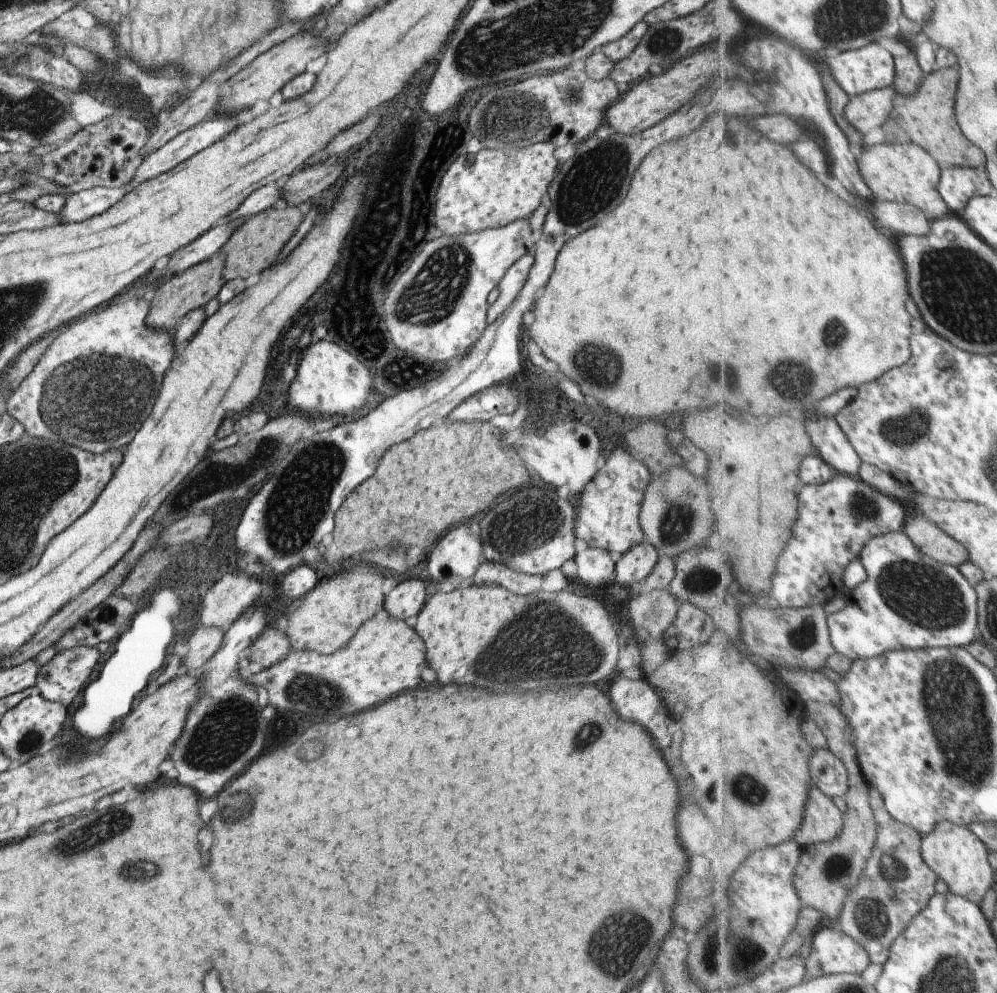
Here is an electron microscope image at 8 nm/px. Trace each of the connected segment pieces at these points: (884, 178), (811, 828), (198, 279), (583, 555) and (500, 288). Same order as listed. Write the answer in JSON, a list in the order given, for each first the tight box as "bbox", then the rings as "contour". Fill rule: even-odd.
[{"bbox":[858,144,951,219],"contour":[[[916,144],[866,145],[858,154],[861,174],[877,198],[891,202],[909,203],[920,208],[929,219],[942,219],[951,214],[948,202],[940,193],[943,171],[935,158]]]},{"bbox":[794,784,844,846],"contour":[[[811,784],[811,792],[804,807],[804,822],[794,838],[801,846],[831,842],[844,828],[844,813],[837,808],[819,786]]]},{"bbox":[144,251,225,332],"contour":[[[220,251],[215,252],[213,258],[210,256],[190,266],[182,273],[176,274],[155,288],[155,296],[150,301],[148,314],[144,319],[144,326],[155,331],[169,330],[169,332],[172,332],[185,314],[199,308],[199,306],[204,306],[211,298],[216,297],[225,281],[221,274],[224,262],[223,254]]]},{"bbox":[574,547,614,586],"contour":[[[587,547],[574,554],[577,577],[587,586],[603,586],[614,579],[614,558],[612,554],[596,547]]]},{"bbox":[486,253,534,324],"contour":[[[529,253],[517,258],[515,262],[505,271],[503,278],[497,284],[497,298],[492,304],[488,304],[486,310],[486,324],[497,322],[503,312],[507,312],[507,306],[515,300],[523,284],[527,282],[529,267],[534,257]]]}]

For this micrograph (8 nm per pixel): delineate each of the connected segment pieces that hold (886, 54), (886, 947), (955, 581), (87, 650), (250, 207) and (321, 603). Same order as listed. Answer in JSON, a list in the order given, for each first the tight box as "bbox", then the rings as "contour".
[{"bbox":[824,43,896,96],"contour":[[[878,43],[868,44],[860,49],[841,51],[837,56],[824,59],[833,78],[850,96],[887,88],[896,82],[896,59],[887,48]]]},{"bbox":[839,786,940,964],"contour":[[[870,786],[871,808],[877,820],[877,842],[870,859],[873,878],[859,880],[845,901],[839,927],[851,938],[860,942],[873,962],[888,964],[893,944],[912,925],[913,919],[927,908],[936,896],[935,883],[940,876],[925,862],[922,854],[923,835],[917,828],[905,824],[889,812],[884,795],[875,786]]]},{"bbox":[828,531,980,660],"contour":[[[903,531],[887,533],[881,536],[881,538],[872,538],[872,540],[868,542],[868,545],[865,546],[863,552],[864,553],[861,554],[861,564],[864,566],[867,575],[862,581],[849,586],[849,591],[844,595],[847,606],[842,611],[832,613],[828,616],[831,640],[833,640],[833,646],[835,646],[837,652],[854,660],[871,659],[892,650],[963,647],[980,639],[979,595],[977,594],[976,587],[965,578],[965,574],[961,572],[959,567],[953,566],[953,564],[937,562],[936,559],[925,554],[924,551],[912,541],[910,536],[906,535]]]},{"bbox":[35,646,99,708],"contour":[[[77,646],[64,649],[40,666],[35,691],[47,701],[67,708],[97,668],[99,652],[95,647]]]},{"bbox":[224,184,281,222],"contour":[[[275,184],[262,186],[249,194],[241,202],[241,206],[233,214],[229,214],[227,218],[224,218],[224,221],[231,222],[231,220],[239,220],[239,218],[248,219],[250,216],[259,214],[259,212],[263,212],[267,208],[279,205],[280,201],[281,187],[277,187]]]},{"bbox":[285,572,383,655],"contour":[[[344,572],[325,581],[319,581],[302,598],[303,604],[297,607],[288,618],[285,634],[289,640],[290,649],[331,655],[346,646],[357,628],[382,610],[383,583],[383,576],[371,574],[371,572],[365,572],[365,574]]]}]

